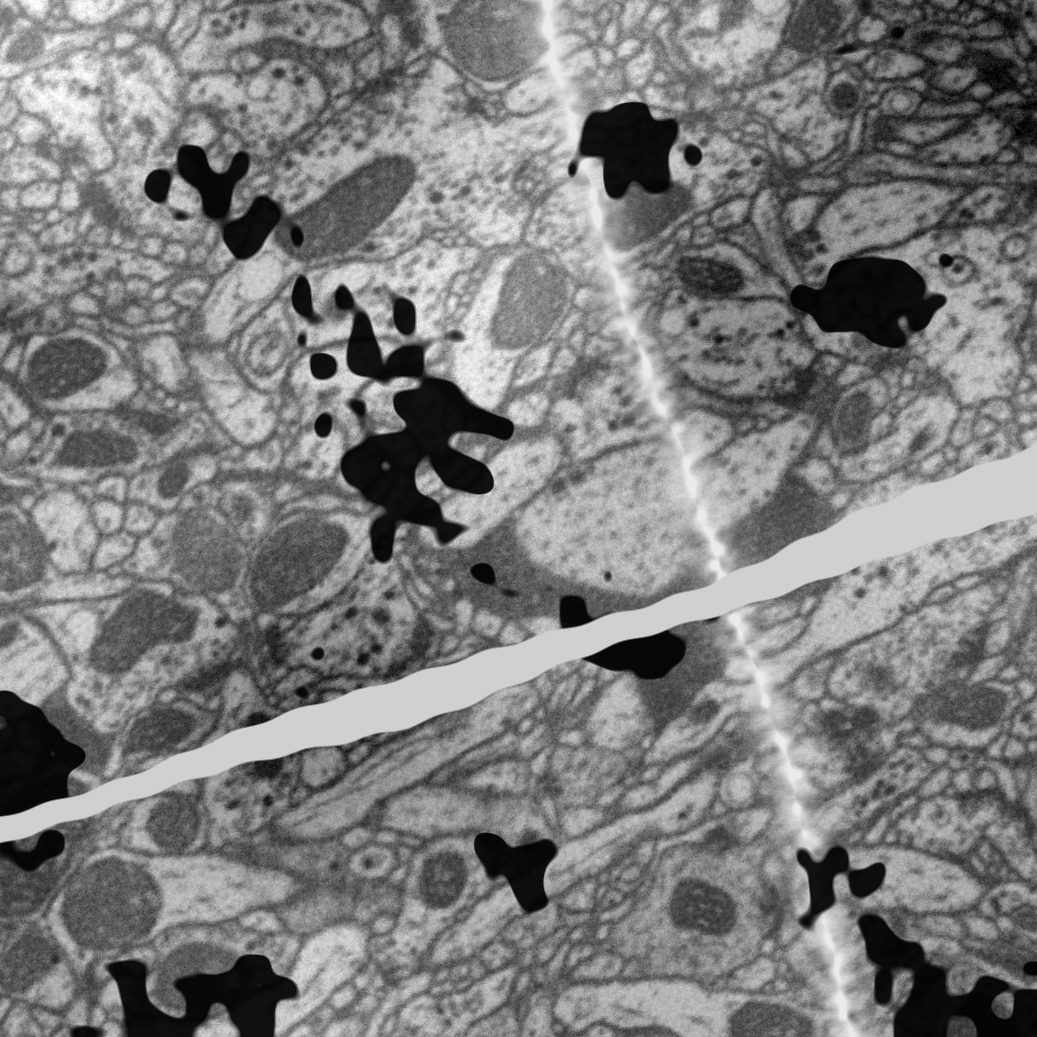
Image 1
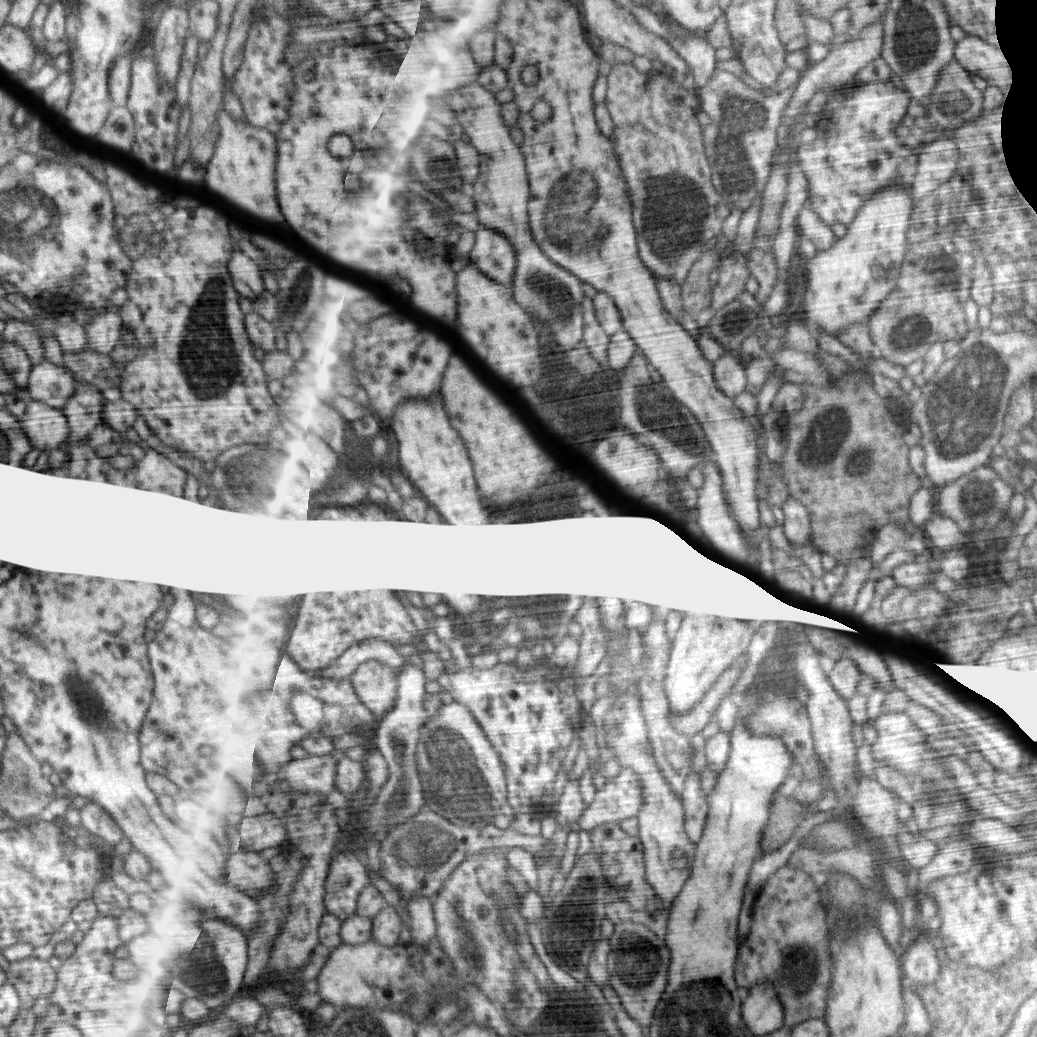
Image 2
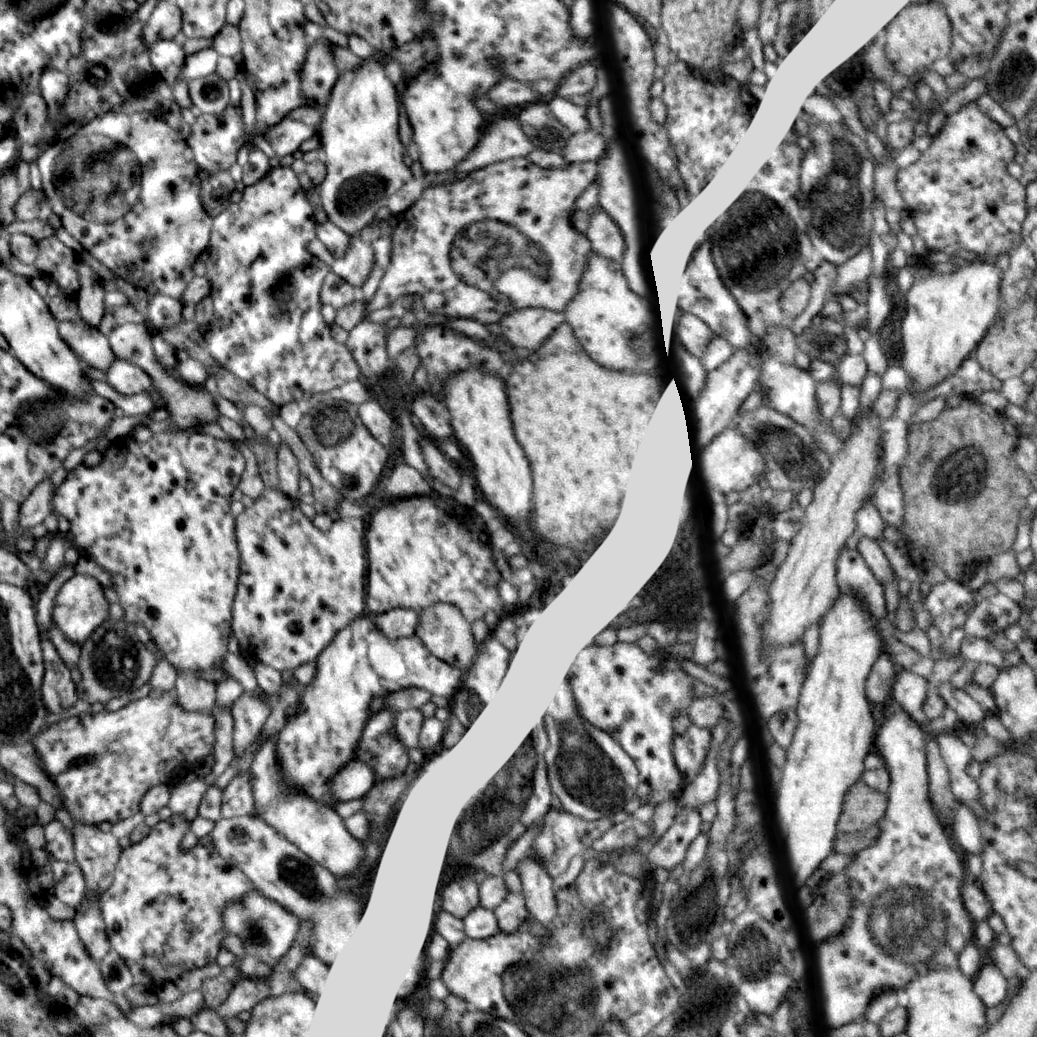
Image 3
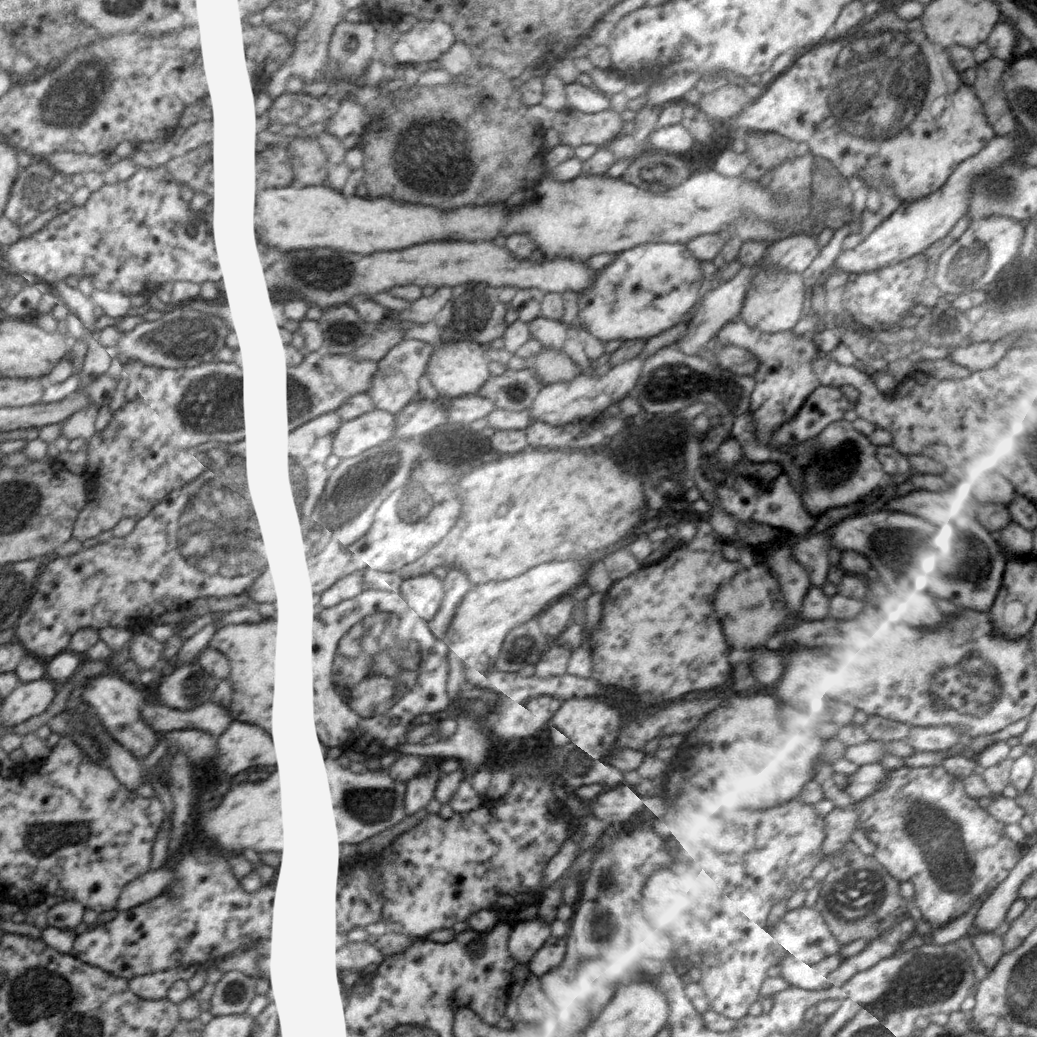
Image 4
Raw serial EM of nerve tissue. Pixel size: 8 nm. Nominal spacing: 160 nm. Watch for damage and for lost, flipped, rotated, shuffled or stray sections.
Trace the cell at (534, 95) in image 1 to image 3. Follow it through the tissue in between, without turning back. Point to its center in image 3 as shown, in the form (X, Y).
(127, 379)

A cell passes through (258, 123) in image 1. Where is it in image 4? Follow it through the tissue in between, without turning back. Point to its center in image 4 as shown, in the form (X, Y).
(801, 937)

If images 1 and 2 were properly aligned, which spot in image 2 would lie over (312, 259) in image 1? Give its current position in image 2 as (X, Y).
(127, 759)

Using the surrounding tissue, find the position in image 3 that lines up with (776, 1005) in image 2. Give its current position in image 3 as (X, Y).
(834, 1001)

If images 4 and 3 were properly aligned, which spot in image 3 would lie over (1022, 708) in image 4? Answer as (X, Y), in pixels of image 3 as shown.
(250, 838)

